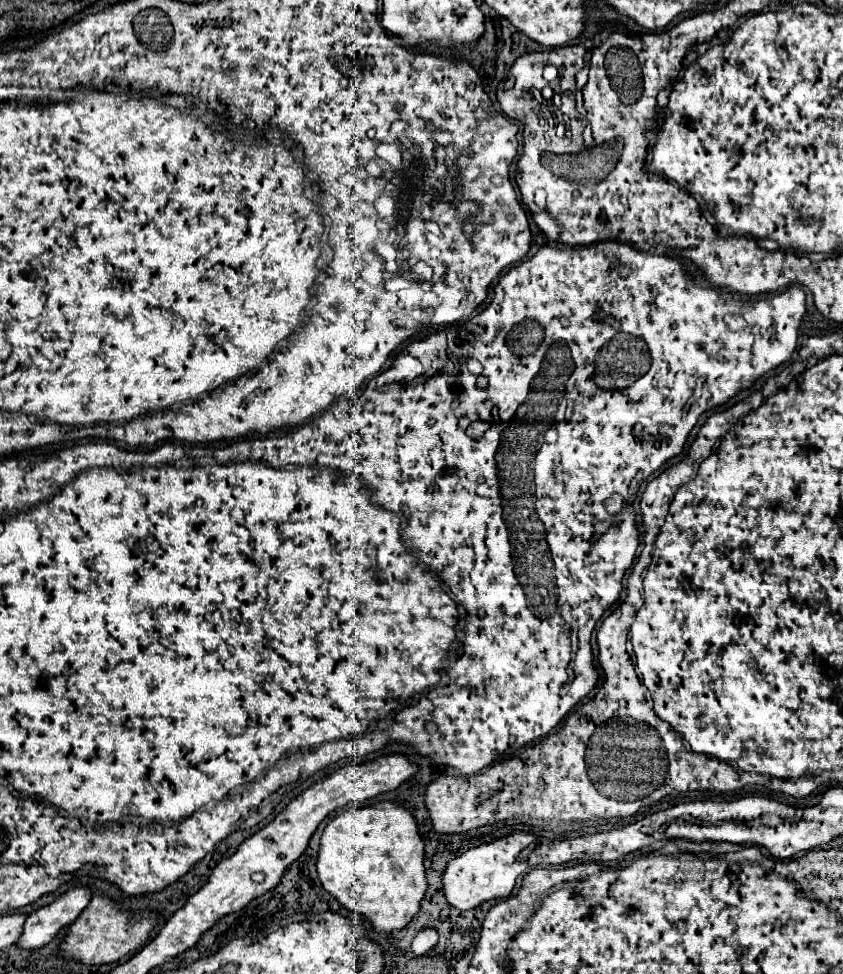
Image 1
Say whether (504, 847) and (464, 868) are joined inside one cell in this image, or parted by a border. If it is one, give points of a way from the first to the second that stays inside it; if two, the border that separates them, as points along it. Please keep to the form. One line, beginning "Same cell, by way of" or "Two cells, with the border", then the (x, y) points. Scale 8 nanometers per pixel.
Same cell, by way of (468, 865)

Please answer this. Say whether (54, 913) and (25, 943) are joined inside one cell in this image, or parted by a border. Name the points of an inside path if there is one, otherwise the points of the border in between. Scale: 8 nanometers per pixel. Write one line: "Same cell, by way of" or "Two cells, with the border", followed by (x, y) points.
Same cell, by way of (39, 932)

